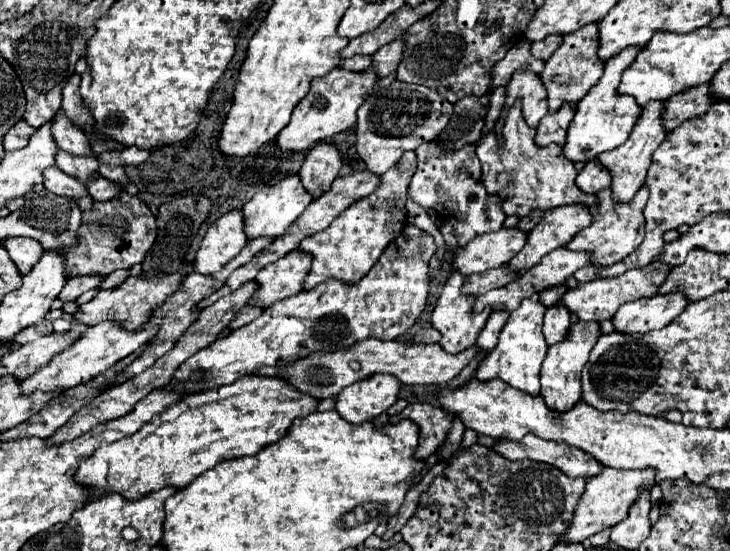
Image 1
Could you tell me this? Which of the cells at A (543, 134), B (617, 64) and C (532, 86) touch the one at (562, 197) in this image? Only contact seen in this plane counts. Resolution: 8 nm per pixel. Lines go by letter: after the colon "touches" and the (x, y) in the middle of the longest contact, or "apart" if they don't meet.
A: touches (544, 146)
B: touches (566, 157)
C: touches (526, 122)

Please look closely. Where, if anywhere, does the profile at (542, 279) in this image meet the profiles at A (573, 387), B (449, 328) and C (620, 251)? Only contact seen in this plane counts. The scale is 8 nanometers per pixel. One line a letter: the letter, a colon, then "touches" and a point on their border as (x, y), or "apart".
A: apart
B: touches (479, 312)
C: touches (579, 250)

